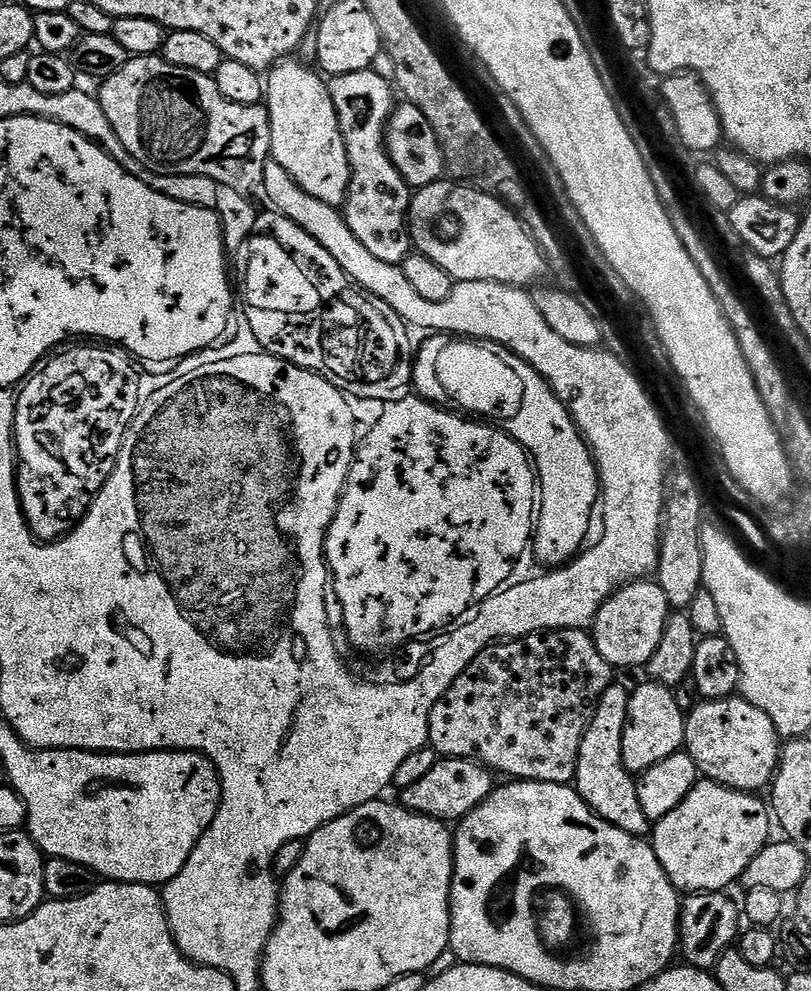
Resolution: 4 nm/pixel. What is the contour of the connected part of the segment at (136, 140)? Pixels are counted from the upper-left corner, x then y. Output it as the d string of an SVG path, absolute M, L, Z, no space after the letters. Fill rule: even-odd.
M160 54L131 57L126 62L126 66L122 66L122 70L118 70L118 74L107 77L101 84L104 85L101 86L100 92L98 91L98 99L106 118L110 122L110 126L114 130L114 134L118 134L118 142L122 142L122 146L126 146L128 153L139 164L149 168L156 175L205 176L213 180L221 189L229 188L232 192L252 192L256 187L261 187L264 184L264 171L270 163L272 135L270 134L268 110L263 103L258 103L254 106L238 106L238 102L230 102L230 98L222 98L222 90L218 90L218 86L212 76L198 74L194 70L182 70L182 66L170 66L170 62L166 62L163 55Z

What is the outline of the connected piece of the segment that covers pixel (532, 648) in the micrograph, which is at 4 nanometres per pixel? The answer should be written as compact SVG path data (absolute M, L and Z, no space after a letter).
M559 628L556 632L537 632L535 636L520 636L515 640L497 642L492 647L480 653L471 666L464 671L450 686L450 690L434 706L434 710L428 719L428 738L431 747L444 758L457 760L477 760L485 768L493 773L505 772L505 777L516 780L537 780L538 782L550 782L551 784L571 785L576 779L576 767L578 766L578 754L584 741L584 735L588 724L596 715L600 707L600 700L604 692L614 683L614 669L612 665L602 658L598 646L592 640L591 635L584 628Z

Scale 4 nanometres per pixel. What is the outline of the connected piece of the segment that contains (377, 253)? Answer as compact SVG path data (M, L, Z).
M372 68L358 70L354 74L342 74L333 76L330 80L332 97L334 98L334 110L338 114L340 129L344 140L350 149L352 161L352 181L348 187L348 199L342 205L344 221L354 230L354 238L374 254L374 258L387 264L403 265L405 259L412 255L414 245L412 242L412 230L408 218L408 211L412 208L414 189L402 178L402 174L394 166L394 162L388 153L386 137L388 135L388 122L392 119L394 109L398 104L398 92L393 81L382 78Z

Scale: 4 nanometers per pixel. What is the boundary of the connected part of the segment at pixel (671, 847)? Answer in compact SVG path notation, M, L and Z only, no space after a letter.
M700 778L666 818L655 821L650 843L675 888L684 894L724 892L743 877L746 866L770 843L772 828L774 832L769 805L760 798Z

